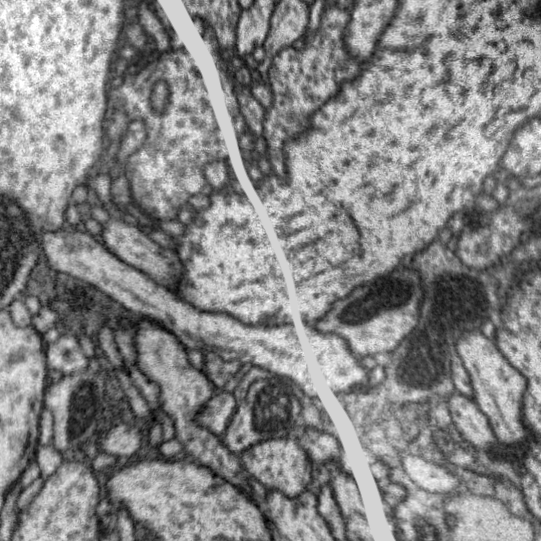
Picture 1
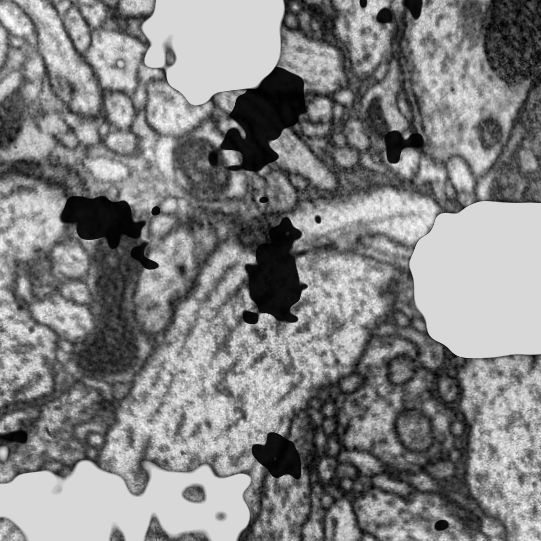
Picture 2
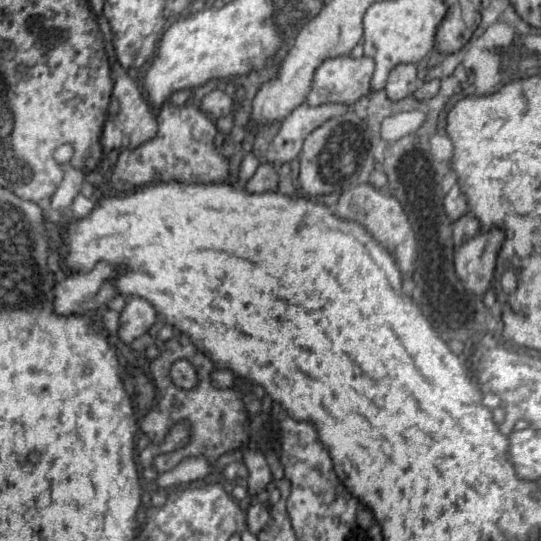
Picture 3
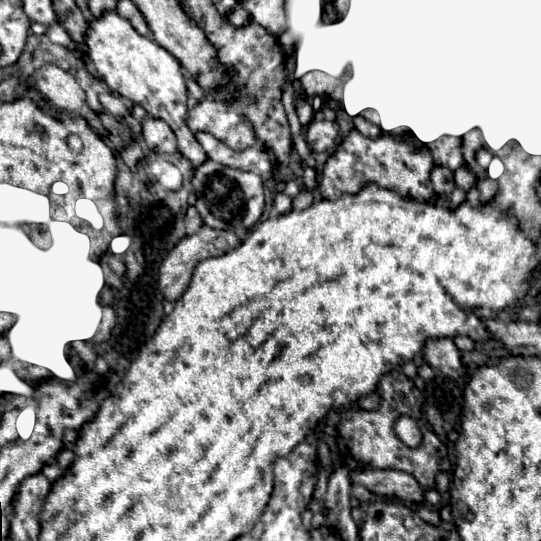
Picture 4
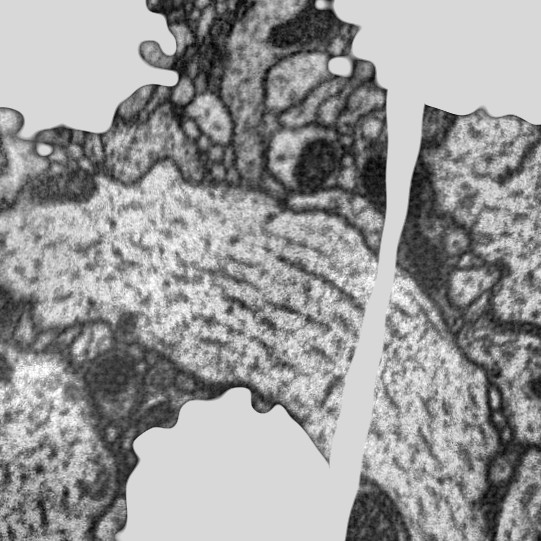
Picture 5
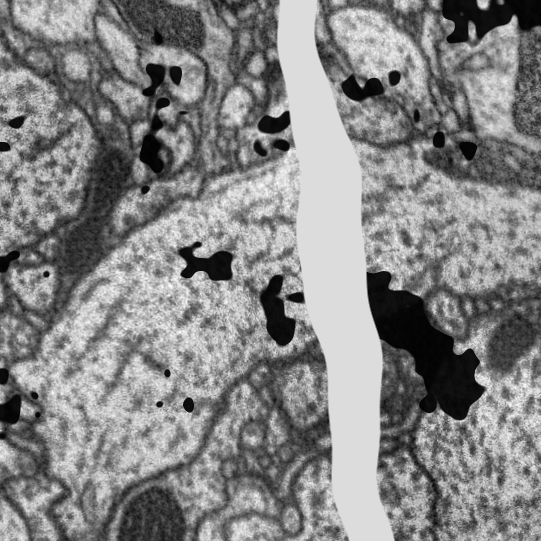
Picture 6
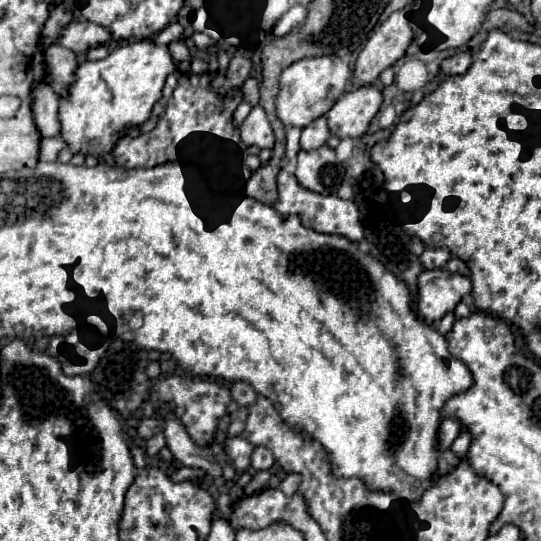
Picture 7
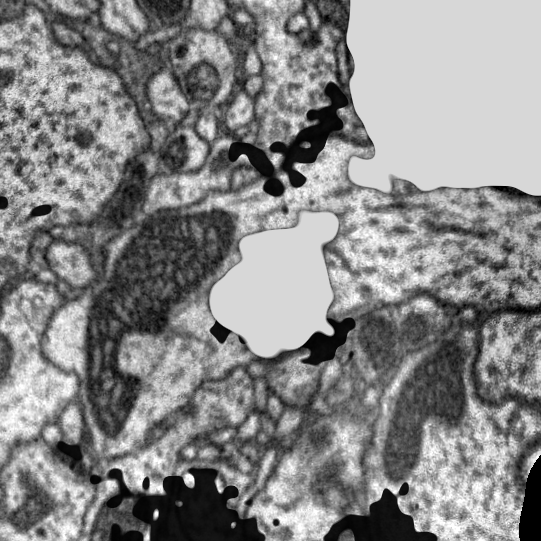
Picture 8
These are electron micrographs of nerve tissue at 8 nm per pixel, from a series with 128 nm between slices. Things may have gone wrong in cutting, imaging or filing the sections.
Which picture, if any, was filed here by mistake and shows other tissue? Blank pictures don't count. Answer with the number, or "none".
none

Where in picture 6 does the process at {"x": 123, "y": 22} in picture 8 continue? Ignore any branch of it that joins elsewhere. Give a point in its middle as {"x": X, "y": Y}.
{"x": 124, "y": 52}

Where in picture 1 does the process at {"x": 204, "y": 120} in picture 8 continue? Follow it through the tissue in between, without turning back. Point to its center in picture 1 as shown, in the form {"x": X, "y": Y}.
{"x": 296, "y": 520}

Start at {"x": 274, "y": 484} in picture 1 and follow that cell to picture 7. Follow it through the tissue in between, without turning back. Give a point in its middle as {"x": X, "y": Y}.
{"x": 307, "y": 90}

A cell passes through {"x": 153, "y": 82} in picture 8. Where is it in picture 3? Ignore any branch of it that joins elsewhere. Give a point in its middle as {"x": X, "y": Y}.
{"x": 402, "y": 81}

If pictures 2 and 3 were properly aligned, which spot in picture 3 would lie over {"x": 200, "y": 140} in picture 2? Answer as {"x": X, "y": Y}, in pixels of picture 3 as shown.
{"x": 336, "y": 124}

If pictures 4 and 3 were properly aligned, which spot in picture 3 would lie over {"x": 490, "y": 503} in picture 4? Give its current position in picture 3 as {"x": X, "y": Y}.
{"x": 102, "y": 475}

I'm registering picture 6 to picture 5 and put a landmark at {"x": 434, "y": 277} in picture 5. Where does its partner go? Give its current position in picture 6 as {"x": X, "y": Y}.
{"x": 62, "y": 270}

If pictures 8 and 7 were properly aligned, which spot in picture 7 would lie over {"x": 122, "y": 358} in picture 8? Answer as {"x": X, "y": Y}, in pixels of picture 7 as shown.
{"x": 379, "y": 384}

